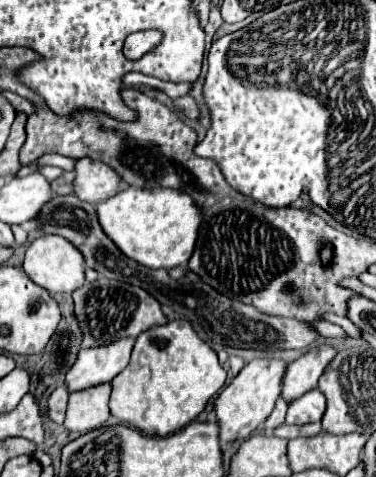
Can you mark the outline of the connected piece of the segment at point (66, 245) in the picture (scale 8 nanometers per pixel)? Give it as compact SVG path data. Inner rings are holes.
M43 235L29 245L29 249L25 253L23 271L35 285L47 289L49 293L73 293L75 289L79 289L85 283L83 263L85 261L81 257L81 253L69 241L65 241L59 235Z

